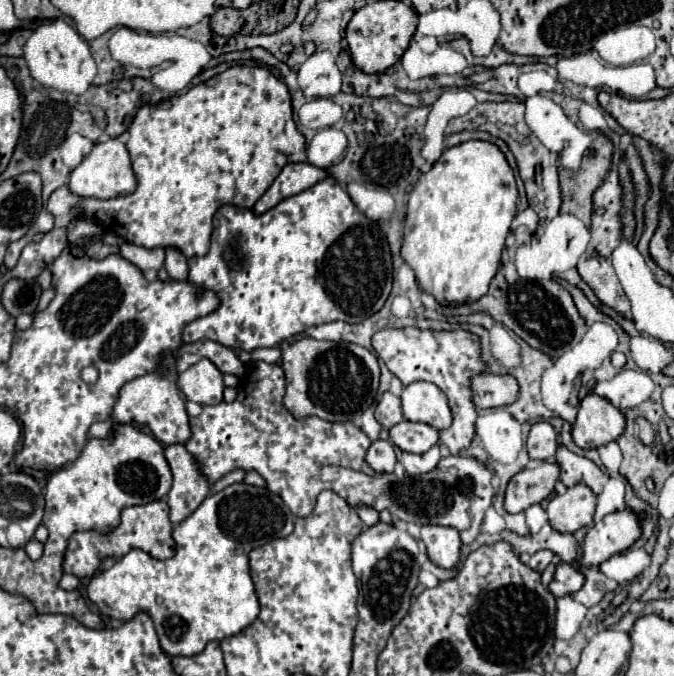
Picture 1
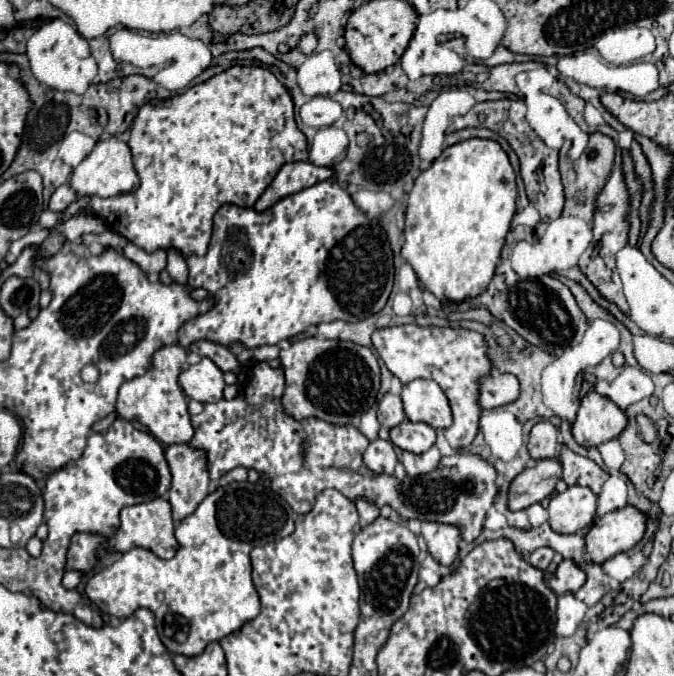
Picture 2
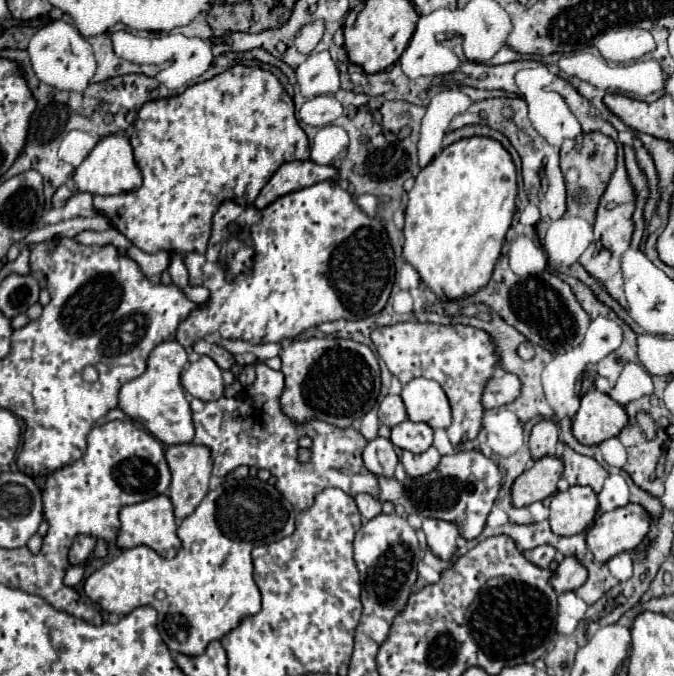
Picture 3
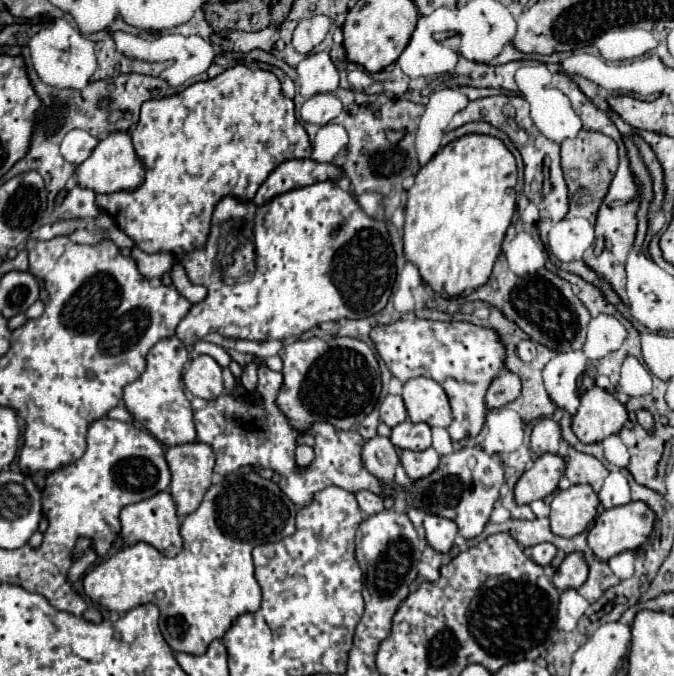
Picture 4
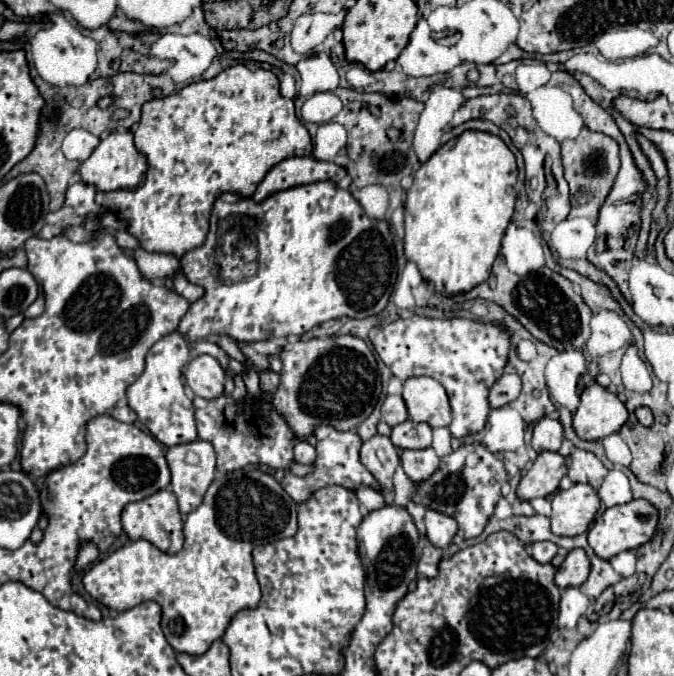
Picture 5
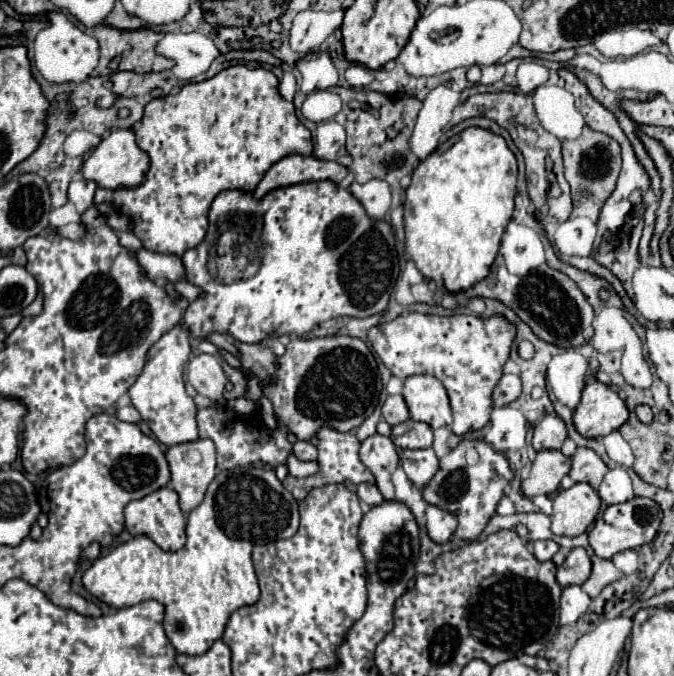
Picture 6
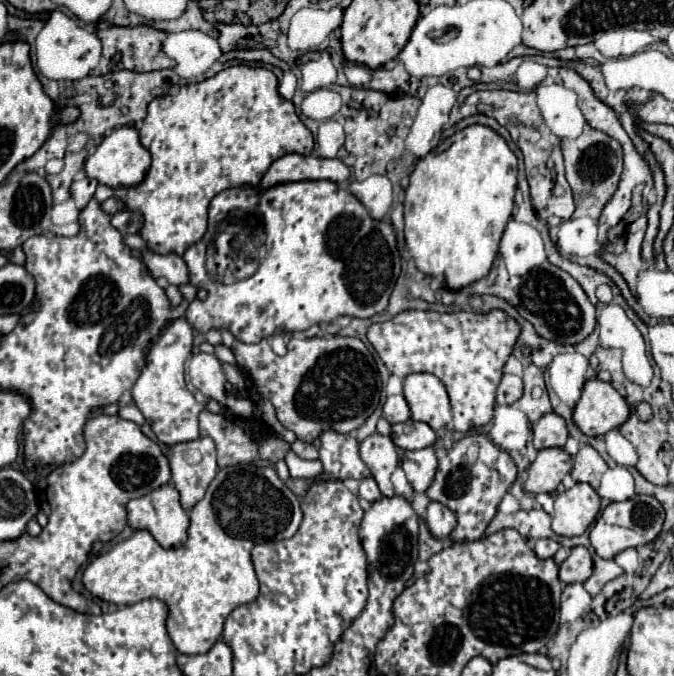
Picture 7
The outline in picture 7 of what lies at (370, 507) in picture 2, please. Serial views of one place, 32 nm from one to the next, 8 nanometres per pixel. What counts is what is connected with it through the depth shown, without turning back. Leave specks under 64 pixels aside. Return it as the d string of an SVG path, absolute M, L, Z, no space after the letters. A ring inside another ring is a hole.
M366 478L366 480L362 480L362 482L360 482L358 496L360 496L360 498L364 498L366 502L370 502L370 504L382 498L382 494L380 494L380 490L378 490L378 484L376 484L372 478Z

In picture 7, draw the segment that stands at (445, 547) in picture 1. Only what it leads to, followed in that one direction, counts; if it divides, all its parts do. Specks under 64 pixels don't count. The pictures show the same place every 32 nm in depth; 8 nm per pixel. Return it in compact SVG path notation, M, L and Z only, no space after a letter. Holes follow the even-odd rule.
M430 502L428 510L426 510L426 524L428 524L428 530L434 538L444 540L450 536L450 532L456 528L458 522L456 522L456 516L452 510L444 508L442 504Z

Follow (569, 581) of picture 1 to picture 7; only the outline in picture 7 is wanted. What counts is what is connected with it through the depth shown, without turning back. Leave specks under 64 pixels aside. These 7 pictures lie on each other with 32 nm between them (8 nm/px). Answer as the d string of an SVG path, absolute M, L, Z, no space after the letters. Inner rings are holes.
M584 546L572 548L570 556L560 564L558 578L562 584L584 582L592 574L592 558Z

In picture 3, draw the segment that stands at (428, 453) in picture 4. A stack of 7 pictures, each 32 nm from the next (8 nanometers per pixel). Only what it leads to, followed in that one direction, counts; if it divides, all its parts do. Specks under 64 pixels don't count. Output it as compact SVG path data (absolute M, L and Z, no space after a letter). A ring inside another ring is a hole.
M430 446L430 448L428 448L426 452L422 452L422 454L404 452L402 458L400 458L400 462L404 464L406 474L412 476L412 478L416 478L416 476L424 476L424 474L432 472L432 470L438 466L438 462L440 462L440 452L438 452L434 446Z

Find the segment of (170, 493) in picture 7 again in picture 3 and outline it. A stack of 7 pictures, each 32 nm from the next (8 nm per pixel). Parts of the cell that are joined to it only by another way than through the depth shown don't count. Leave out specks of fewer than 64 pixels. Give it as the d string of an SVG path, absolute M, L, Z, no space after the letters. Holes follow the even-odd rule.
M156 496L152 500L124 506L122 508L122 526L116 536L116 546L122 550L134 548L134 546L148 546L154 552L158 552L162 558L172 558L180 550L180 540L176 536L176 518L174 508L168 496Z

